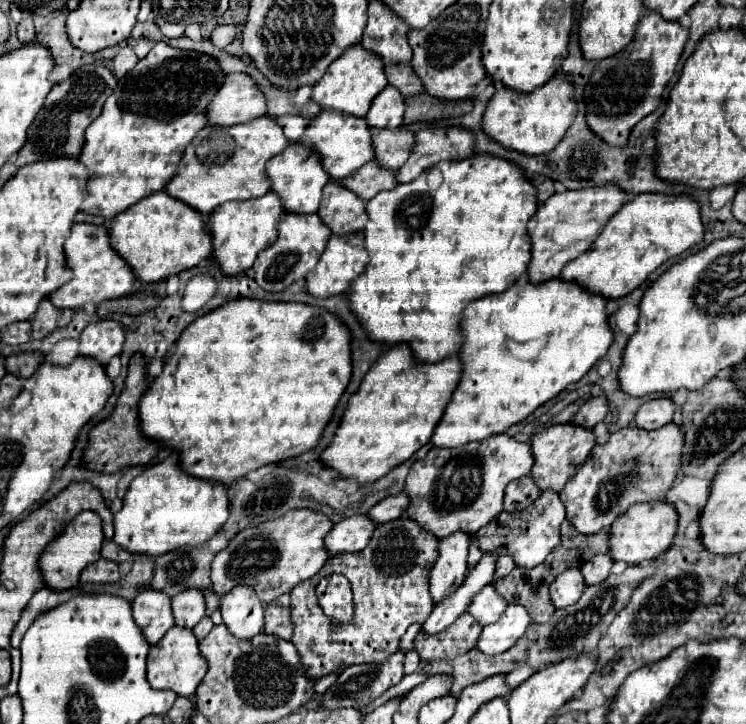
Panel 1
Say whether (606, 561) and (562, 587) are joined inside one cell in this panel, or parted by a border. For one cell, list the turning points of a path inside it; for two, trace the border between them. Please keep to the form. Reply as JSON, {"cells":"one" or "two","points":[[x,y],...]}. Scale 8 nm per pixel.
{"cells":"two","points":[[580,566],[582,572],[582,579],[585,579],[586,585]]}

